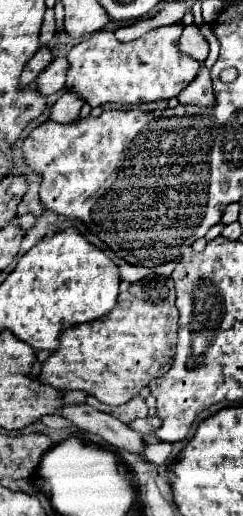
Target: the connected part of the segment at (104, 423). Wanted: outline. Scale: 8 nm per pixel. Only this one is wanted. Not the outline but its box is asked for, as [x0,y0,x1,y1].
[61,403,145,453]

